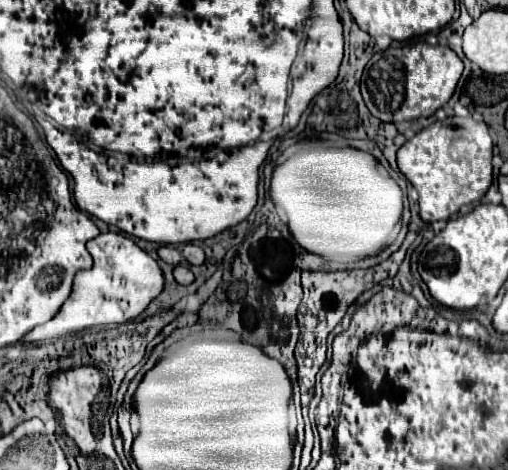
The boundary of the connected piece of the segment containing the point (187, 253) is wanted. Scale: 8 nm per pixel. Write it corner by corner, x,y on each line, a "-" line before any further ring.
186,243
182,249
182,257
190,263
190,265
202,265
204,263
204,251
194,245
194,243

